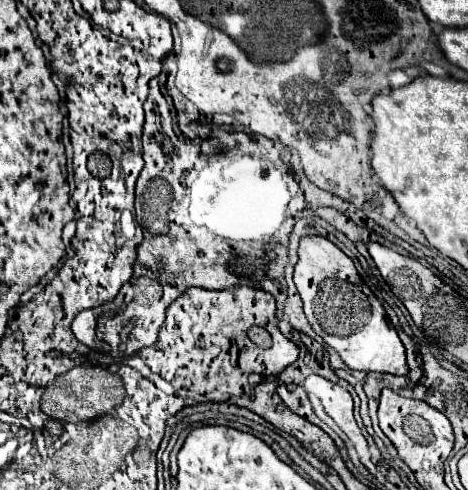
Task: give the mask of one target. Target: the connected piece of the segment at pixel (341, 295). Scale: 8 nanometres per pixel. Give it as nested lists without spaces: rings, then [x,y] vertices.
[[[302,237],[298,245],[298,263],[294,267],[294,285],[304,301],[304,313],[312,329],[340,355],[348,369],[380,371],[406,375],[404,345],[386,319],[386,311],[374,293],[360,279],[352,259],[344,255],[326,237]]]

